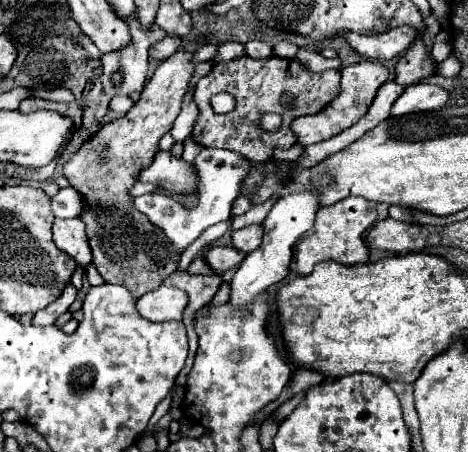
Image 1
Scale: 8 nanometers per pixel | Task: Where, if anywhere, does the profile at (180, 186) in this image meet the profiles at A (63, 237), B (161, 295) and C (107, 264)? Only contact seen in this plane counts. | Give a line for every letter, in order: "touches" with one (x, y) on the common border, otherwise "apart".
A: apart
B: apart
C: touches (142, 169)

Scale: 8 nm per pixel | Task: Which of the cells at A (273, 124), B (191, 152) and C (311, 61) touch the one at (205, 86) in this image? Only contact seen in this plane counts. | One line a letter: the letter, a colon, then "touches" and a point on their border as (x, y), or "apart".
A: touches (267, 130)
B: touches (196, 141)
C: touches (314, 71)

